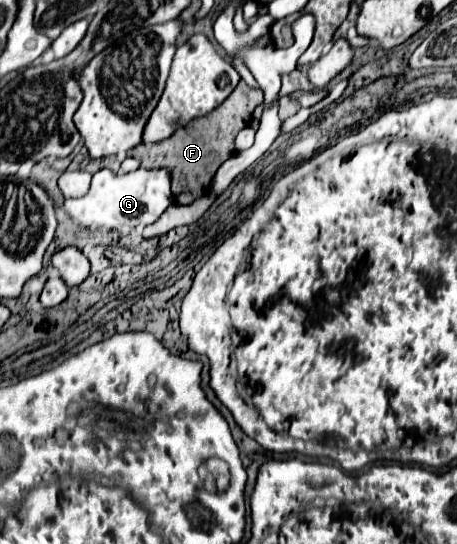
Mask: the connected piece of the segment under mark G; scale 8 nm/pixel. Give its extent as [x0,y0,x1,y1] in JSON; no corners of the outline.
[65,169,173,231]

